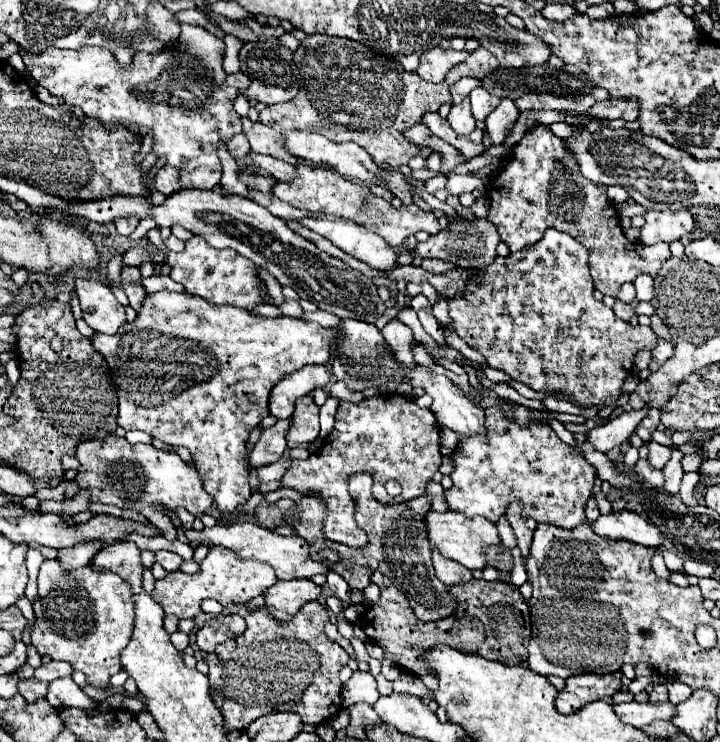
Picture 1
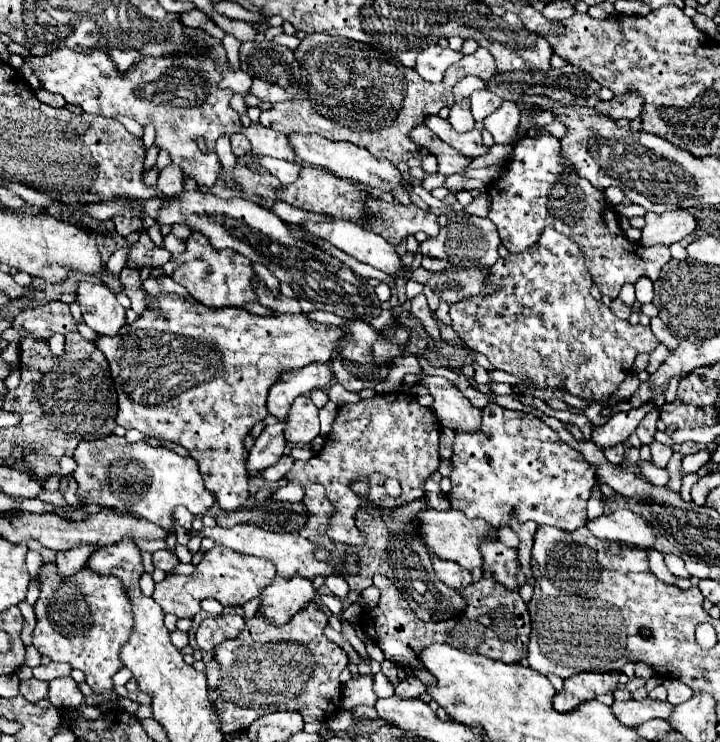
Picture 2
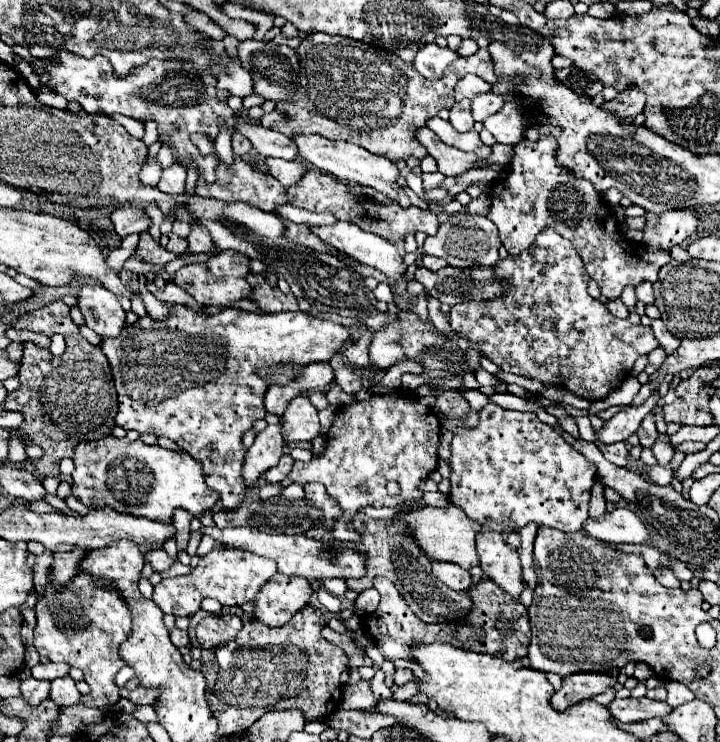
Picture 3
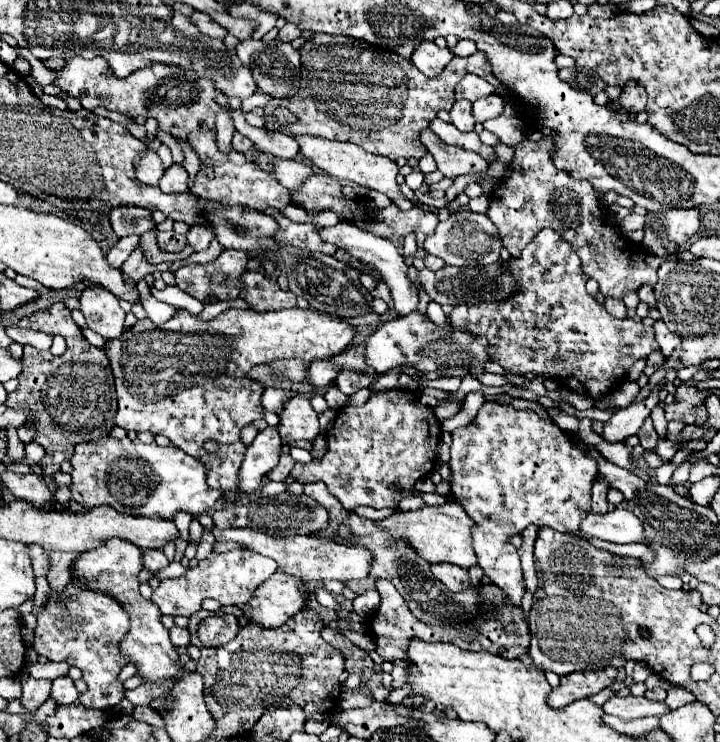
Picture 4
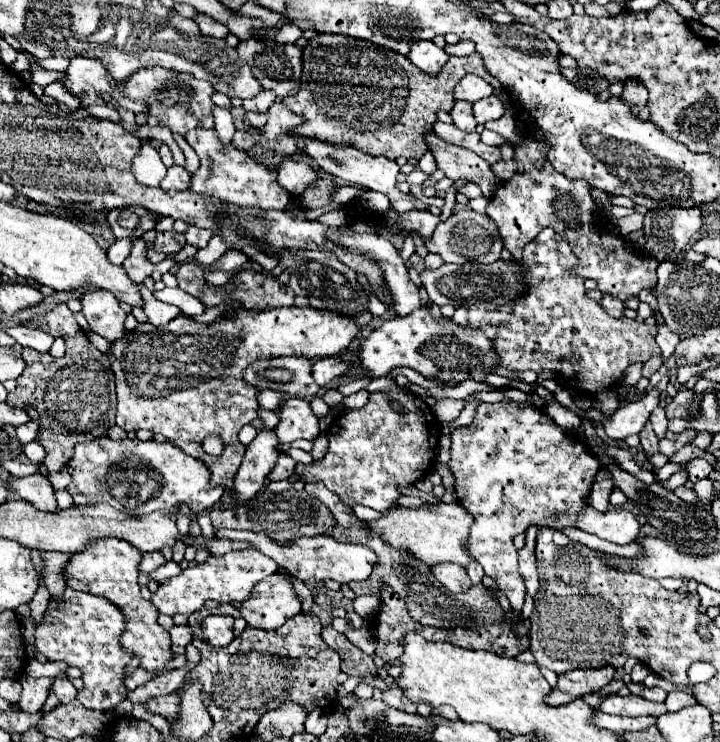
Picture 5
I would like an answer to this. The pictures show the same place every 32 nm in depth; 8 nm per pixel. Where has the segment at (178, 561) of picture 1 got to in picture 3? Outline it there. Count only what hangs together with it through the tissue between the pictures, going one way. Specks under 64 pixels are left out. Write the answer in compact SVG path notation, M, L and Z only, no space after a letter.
M154 550L154 552L146 552L146 558L150 560L150 564L152 564L152 568L154 570L160 570L160 572L164 572L164 570L168 570L176 560L174 558L170 558L168 554L166 554L166 550Z

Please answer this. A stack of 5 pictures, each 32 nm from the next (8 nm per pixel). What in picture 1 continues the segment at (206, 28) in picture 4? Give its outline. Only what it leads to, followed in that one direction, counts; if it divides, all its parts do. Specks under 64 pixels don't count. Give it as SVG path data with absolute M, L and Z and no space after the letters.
M198 8L176 12L176 14L174 14L174 20L176 20L176 22L186 22L186 24L198 24L198 26L208 28L210 32L214 32L214 34L216 34L216 36L220 36L220 38L224 36L224 32L222 32L222 30L216 30L216 28L210 24L210 20L206 18L206 14L204 14L204 12L200 12Z

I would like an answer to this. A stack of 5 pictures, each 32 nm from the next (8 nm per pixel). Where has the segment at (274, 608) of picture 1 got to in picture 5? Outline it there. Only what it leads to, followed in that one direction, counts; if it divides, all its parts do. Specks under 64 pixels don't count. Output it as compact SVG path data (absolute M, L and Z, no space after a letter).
M278 572L256 584L256 592L252 592L240 610L248 626L276 630L302 610L302 602L294 590L292 576Z

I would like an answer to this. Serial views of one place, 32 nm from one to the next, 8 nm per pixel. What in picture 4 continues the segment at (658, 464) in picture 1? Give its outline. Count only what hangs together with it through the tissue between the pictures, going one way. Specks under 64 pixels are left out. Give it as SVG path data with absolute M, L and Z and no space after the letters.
M660 440L660 442L656 444L656 448L654 448L656 456L660 456L662 462L670 462L676 450L678 450L678 444L672 444L670 440Z

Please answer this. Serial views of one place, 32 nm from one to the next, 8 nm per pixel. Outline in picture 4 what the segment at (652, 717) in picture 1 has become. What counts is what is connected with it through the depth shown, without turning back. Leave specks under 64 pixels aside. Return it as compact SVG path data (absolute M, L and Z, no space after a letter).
M614 696L602 708L606 714L618 716L622 720L636 720L636 718L646 718L646 716L664 716L670 712L666 702L654 702L648 698L634 698L634 696L626 696L626 698Z

